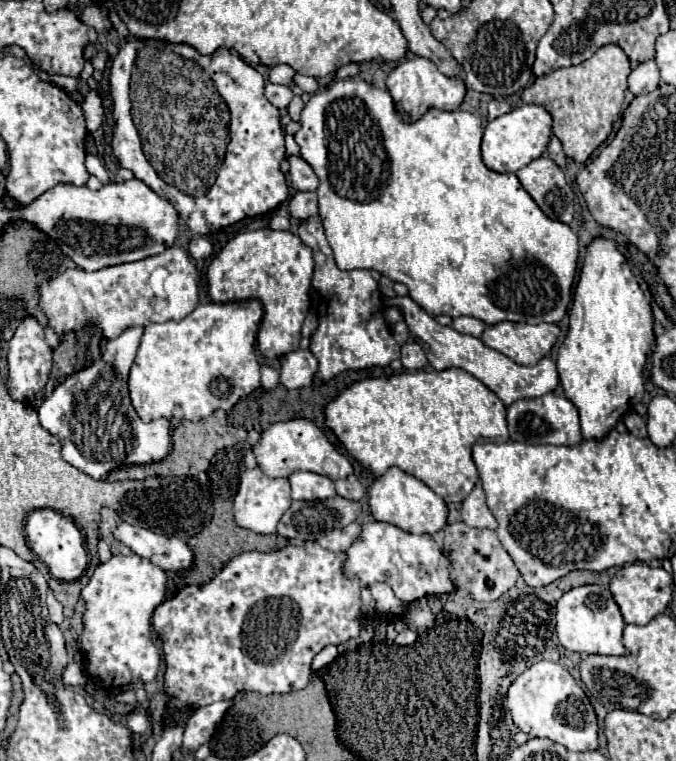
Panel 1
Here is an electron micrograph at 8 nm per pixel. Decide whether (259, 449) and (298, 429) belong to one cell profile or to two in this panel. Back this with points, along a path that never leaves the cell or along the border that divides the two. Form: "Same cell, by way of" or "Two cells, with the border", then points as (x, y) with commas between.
Same cell, by way of (283, 428)

